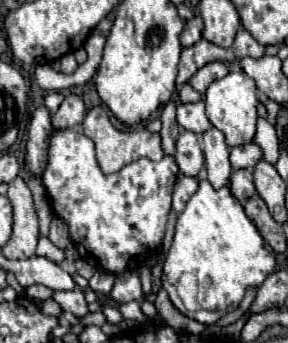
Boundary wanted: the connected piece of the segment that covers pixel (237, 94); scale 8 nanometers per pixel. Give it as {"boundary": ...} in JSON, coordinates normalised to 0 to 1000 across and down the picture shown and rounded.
{"boundary":[[[847,207],[826,213],[792,213],[771,230],[750,230],[743,242],[729,242],[729,254],[715,259],[715,335],[729,347],[729,359],[764,376],[785,399],[785,417],[799,429],[813,423],[847,423],[868,417],[882,405],[889,388],[889,306],[896,306],[896,259],[875,224],[861,224]]]}

